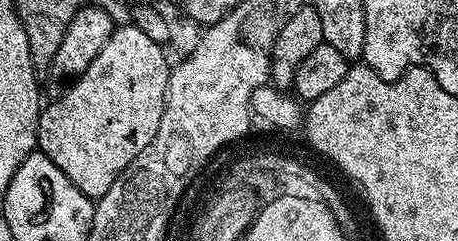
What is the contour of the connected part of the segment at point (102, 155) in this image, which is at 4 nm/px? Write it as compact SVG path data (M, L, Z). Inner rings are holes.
M132 23L118 24L114 28L111 39L107 39L107 44L104 45L103 51L99 51L99 55L95 55L95 60L91 63L91 67L87 67L87 71L83 71L80 77L76 78L64 90L66 93L58 101L53 101L50 105L48 102L42 108L39 123L37 124L37 149L45 153L47 159L51 159L51 163L55 163L55 167L59 167L59 171L63 171L63 175L67 175L67 179L71 179L71 183L75 183L75 187L79 187L79 191L83 191L85 197L96 199L107 195L107 191L111 191L111 183L115 183L115 179L119 179L119 175L123 175L123 171L131 163L131 159L135 159L135 155L139 155L139 151L143 151L143 147L147 147L147 143L151 143L151 139L155 139L155 131L159 131L159 119L163 119L163 107L165 106L167 83L169 82L171 68L171 61L165 58L164 51L165 49L161 43L155 42L136 25Z

